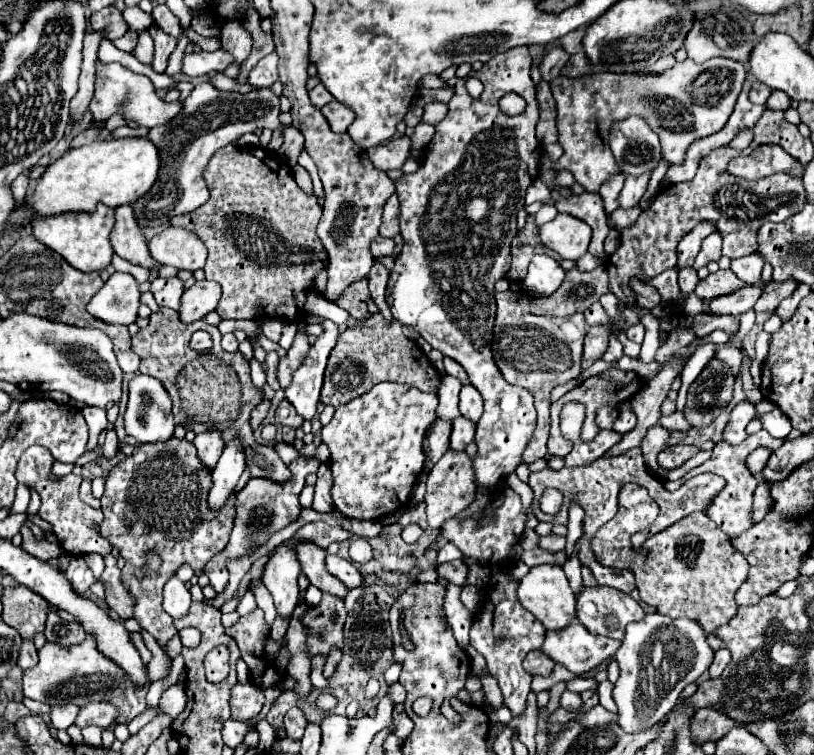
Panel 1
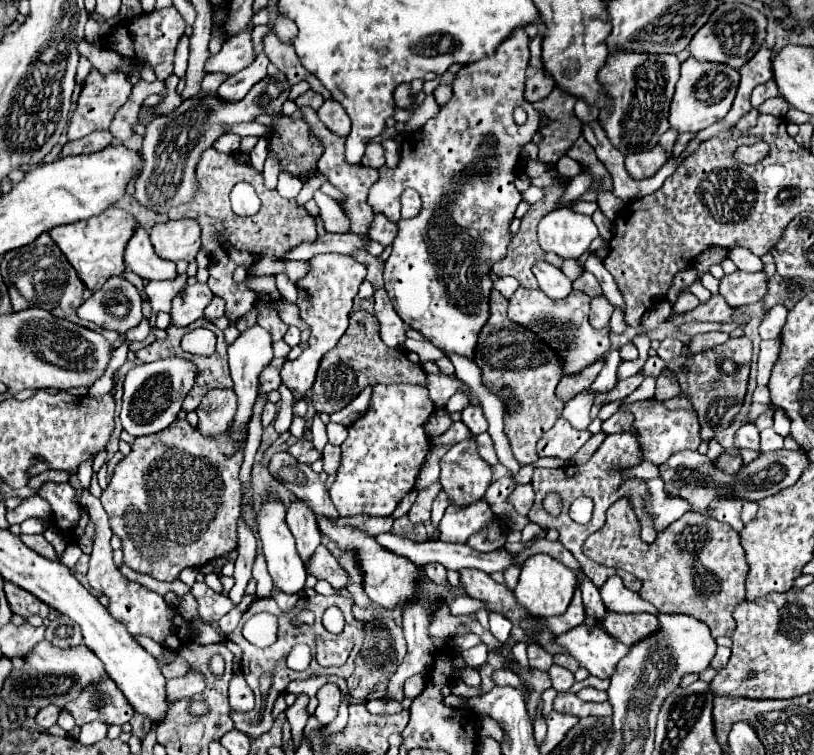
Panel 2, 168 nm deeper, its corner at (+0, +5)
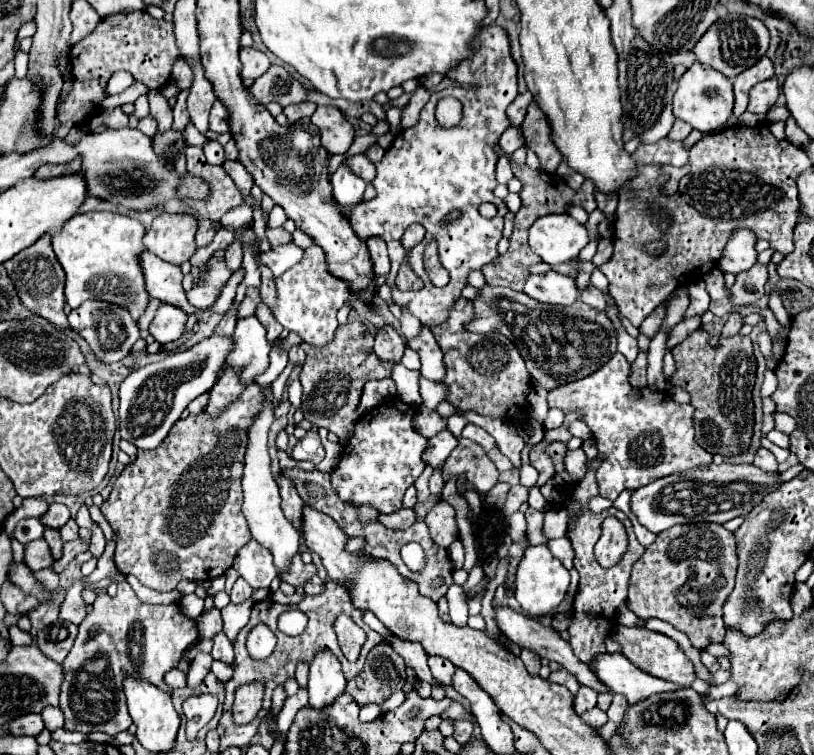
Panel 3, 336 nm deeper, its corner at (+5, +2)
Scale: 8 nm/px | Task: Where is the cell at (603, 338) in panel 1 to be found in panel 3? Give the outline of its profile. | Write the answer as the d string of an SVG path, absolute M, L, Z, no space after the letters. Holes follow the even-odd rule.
M590 283L590 285L580 293L580 301L588 303L588 305L592 305L594 309L600 309L600 311L606 309L606 299L604 299L602 291L596 289L592 283Z

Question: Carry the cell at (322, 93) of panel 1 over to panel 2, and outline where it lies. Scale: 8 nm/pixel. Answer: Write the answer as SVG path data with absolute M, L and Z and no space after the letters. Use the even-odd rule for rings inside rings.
M307 90L305 94L301 94L297 100L295 100L295 104L297 106L311 106L311 108L315 108L315 110L319 110L319 106L323 104L323 96L319 94L319 92L313 92L313 90Z

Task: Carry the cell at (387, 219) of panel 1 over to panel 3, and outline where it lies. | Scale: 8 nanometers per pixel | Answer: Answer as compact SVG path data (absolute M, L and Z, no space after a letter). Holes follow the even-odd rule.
M368 239L366 245L368 245L372 261L374 261L374 273L388 275L390 259L388 259L388 251L386 251L386 243L382 239Z

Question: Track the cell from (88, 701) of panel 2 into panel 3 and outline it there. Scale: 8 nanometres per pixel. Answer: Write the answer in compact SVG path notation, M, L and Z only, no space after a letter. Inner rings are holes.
M126 581L118 583L116 597L110 597L108 593L100 593L94 601L92 613L84 617L84 621L78 627L78 637L74 641L72 651L64 659L64 681L60 685L60 709L64 711L64 729L68 731L80 731L80 733L92 733L102 731L108 735L116 735L120 731L126 731L132 725L132 719L126 709L126 697L124 697L124 685L122 681L130 675L134 667L134 677L144 679L156 687L160 687L166 693L172 693L172 687L166 685L164 675L178 667L184 651L198 641L198 621L184 615L180 605L150 605L142 603L132 587Z

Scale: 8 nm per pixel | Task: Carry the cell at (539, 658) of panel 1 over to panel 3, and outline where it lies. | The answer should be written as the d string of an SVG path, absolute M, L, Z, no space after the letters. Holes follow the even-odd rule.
M522 649L522 653L520 653L520 659L522 659L522 663L526 665L528 673L532 673L532 675L538 675L538 671L540 671L542 663L540 663L540 657L538 657L534 651Z

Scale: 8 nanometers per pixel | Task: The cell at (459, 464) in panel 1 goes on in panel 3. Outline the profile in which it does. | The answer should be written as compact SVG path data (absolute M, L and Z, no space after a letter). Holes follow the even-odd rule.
M458 439L456 449L444 463L442 471L446 481L454 475L464 475L466 481L470 481L480 495L488 493L498 483L500 477L500 471L490 461L486 451L468 439Z

